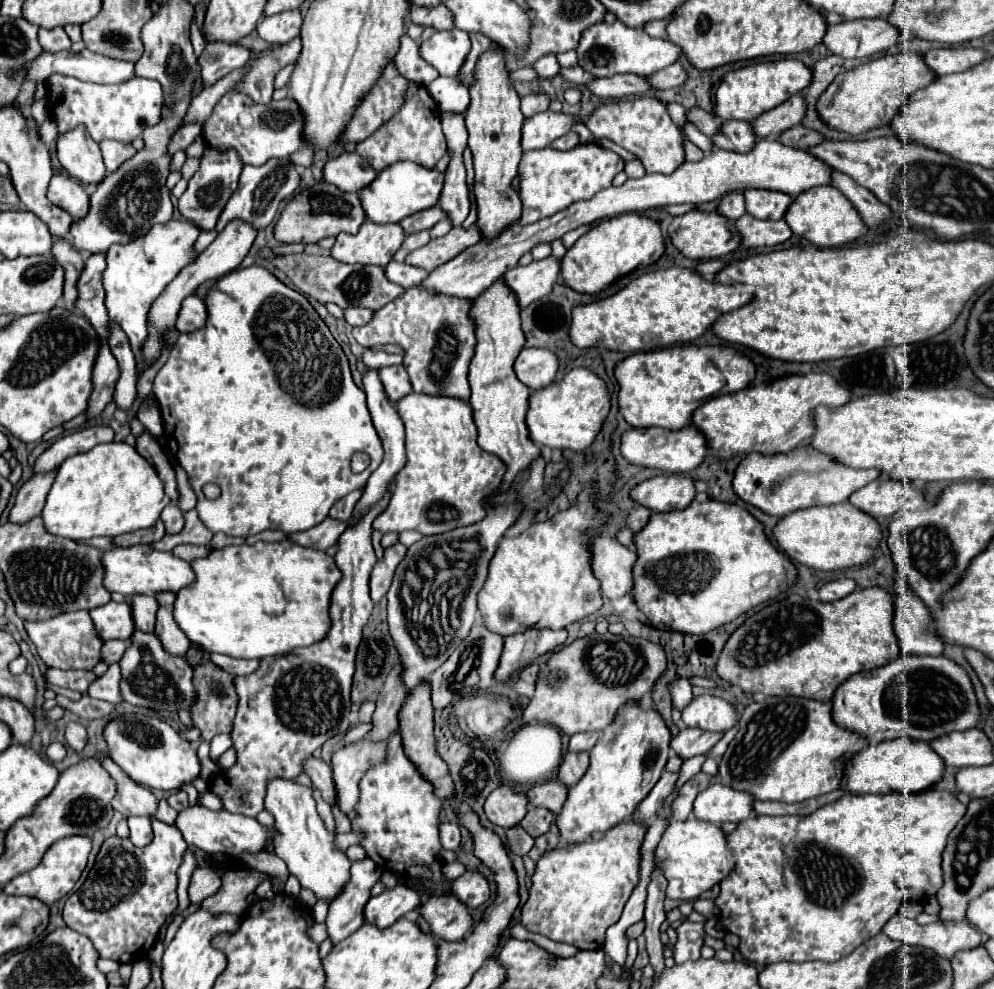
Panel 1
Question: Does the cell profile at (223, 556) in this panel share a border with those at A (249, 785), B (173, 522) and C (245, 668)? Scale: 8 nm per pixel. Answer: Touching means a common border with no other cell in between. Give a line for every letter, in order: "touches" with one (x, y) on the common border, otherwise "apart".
A: touches (328, 613)
B: apart
C: touches (234, 657)

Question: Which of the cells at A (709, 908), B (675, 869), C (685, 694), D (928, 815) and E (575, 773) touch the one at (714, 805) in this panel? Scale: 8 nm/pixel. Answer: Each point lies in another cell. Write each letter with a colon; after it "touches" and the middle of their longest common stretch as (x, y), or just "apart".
A: apart
B: touches (704, 821)
C: apart
D: touches (746, 818)
E: apart

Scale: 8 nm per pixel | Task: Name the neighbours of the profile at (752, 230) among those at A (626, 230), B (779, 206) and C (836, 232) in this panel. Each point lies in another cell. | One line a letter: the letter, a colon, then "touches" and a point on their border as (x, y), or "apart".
A: apart
B: touches (763, 219)
C: touches (788, 227)

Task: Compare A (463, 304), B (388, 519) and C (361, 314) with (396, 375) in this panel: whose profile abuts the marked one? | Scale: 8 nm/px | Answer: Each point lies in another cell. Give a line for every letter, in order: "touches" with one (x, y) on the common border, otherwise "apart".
A: touches (408, 375)
B: touches (404, 397)
C: apart

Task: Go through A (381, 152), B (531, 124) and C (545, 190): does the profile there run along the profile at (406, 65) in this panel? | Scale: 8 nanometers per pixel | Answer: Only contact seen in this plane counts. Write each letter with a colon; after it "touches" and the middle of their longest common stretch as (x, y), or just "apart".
A: touches (418, 83)
B: apart
C: apart

